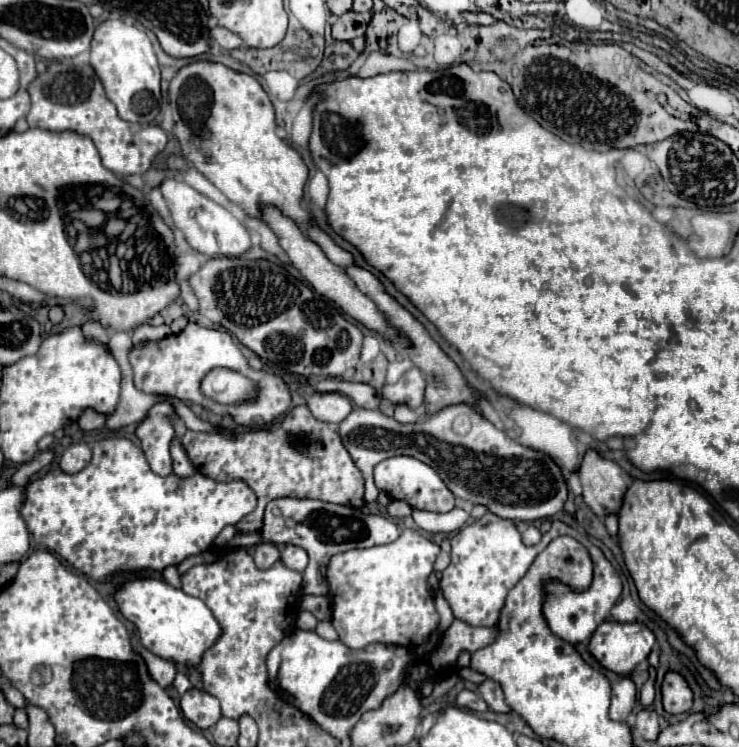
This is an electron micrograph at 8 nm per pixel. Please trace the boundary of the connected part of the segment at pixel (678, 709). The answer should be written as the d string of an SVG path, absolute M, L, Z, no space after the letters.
M669 670L663 678L661 696L663 696L663 708L669 714L683 714L689 712L693 706L693 690L689 688L687 680L673 670Z

